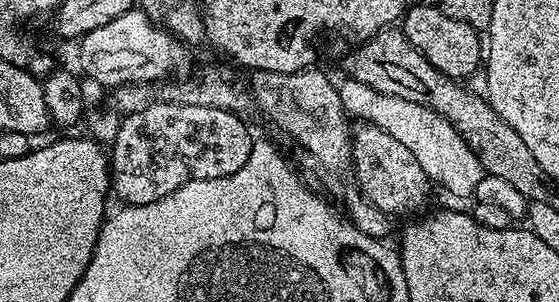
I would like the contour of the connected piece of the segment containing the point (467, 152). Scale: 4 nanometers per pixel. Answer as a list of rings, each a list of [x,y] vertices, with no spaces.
[[[347,76],[346,81],[338,81],[336,88],[340,95],[340,103],[346,108],[351,118],[362,123],[369,123],[388,131],[392,139],[404,143],[412,155],[416,155],[416,163],[424,167],[424,175],[429,177],[435,186],[447,189],[454,197],[467,197],[473,194],[476,183],[480,183],[484,170],[480,159],[468,147],[468,143],[454,130],[452,123],[431,109],[429,105],[417,105],[408,99],[396,95],[377,93],[372,87],[360,83],[355,77]]]

